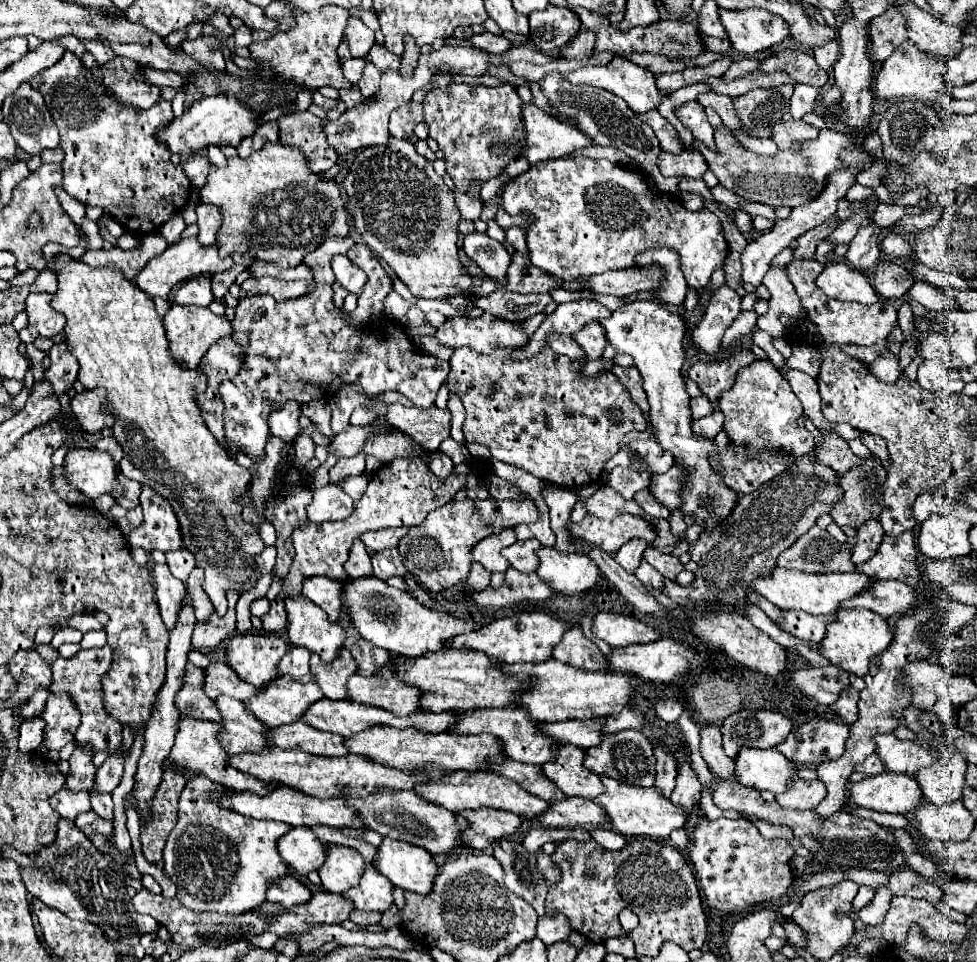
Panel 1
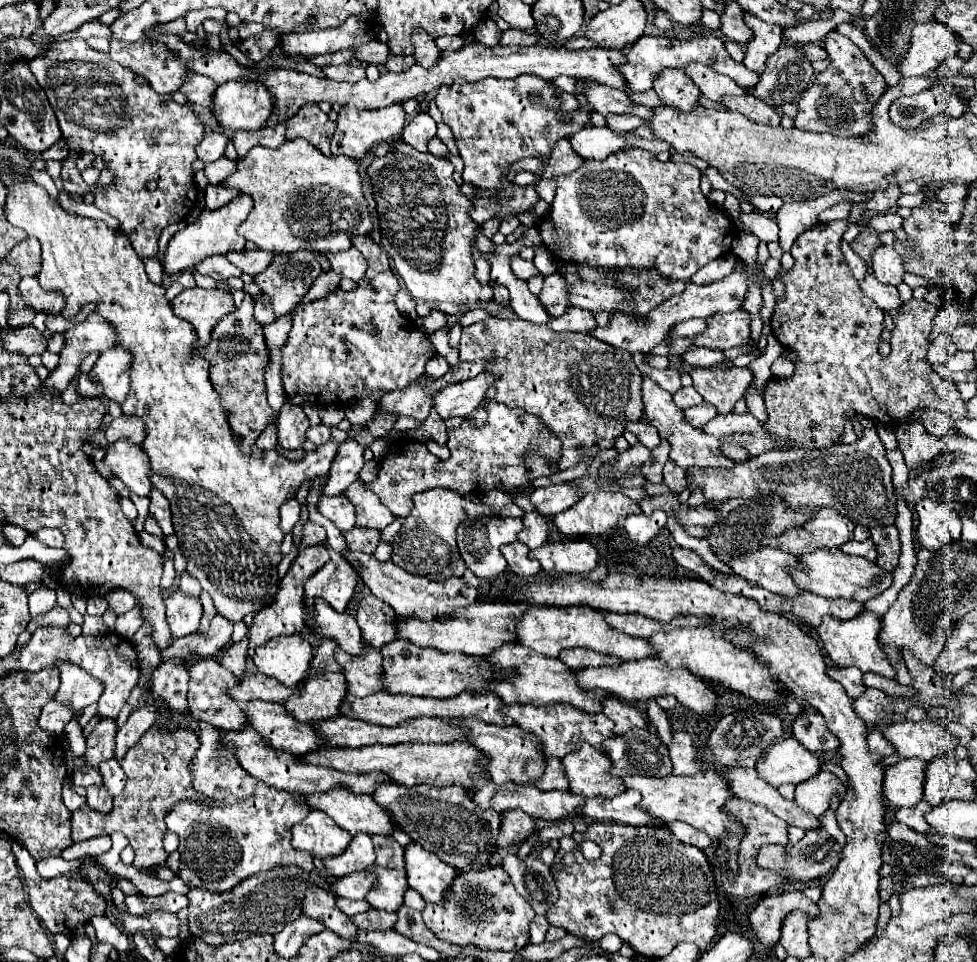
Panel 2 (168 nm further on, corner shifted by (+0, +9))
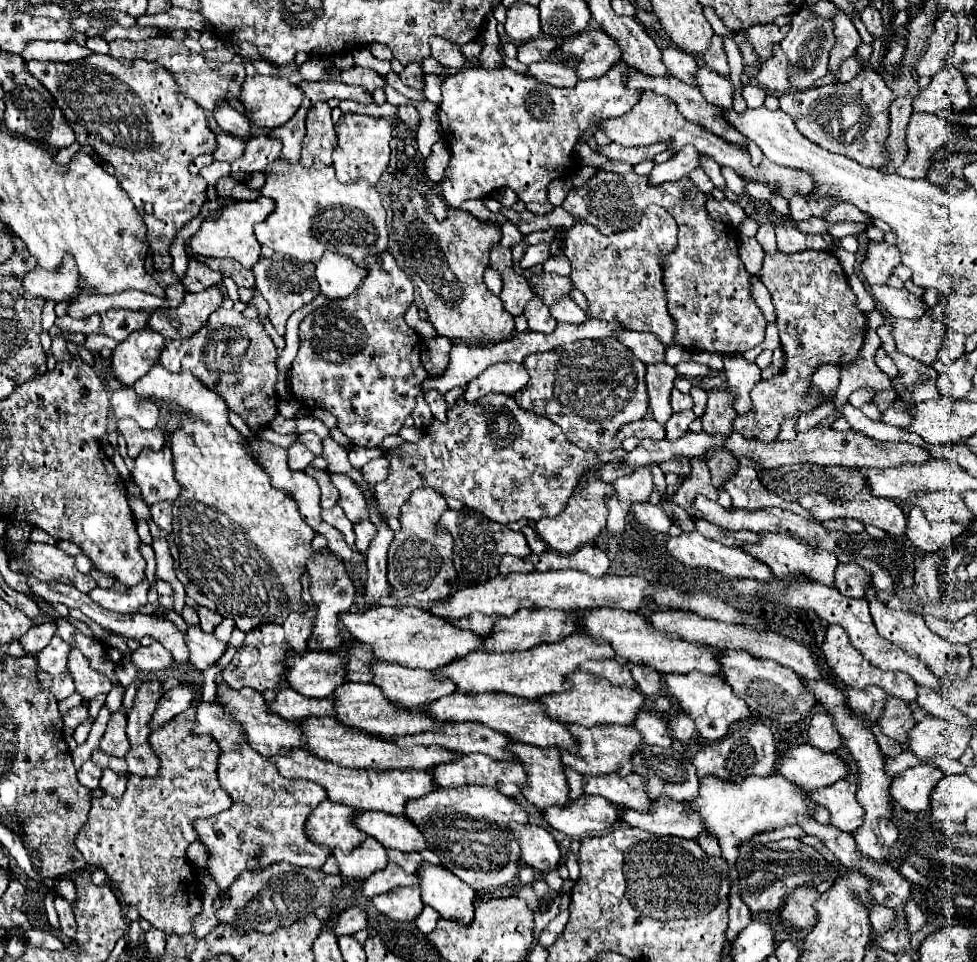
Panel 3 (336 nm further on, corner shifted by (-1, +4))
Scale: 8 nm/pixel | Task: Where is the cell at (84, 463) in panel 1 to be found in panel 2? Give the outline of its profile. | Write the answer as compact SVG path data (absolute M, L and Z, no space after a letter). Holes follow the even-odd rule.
M120 440L112 446L104 446L104 450L104 464L112 468L114 476L118 476L134 494L150 496L150 462L146 462L146 454L142 454L142 448L132 442Z

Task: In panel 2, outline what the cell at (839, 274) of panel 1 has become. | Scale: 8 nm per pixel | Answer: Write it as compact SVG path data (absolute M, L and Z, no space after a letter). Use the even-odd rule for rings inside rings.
M868 274L868 276L860 282L860 288L862 288L862 292L864 292L868 298L872 298L884 312L902 306L902 300L900 300L900 296L898 296L896 286L880 284L880 282L874 278L874 274Z

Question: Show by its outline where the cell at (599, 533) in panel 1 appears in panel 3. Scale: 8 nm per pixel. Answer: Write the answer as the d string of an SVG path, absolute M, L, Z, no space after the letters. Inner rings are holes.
M591 479L591 483L587 483L587 487L583 489L583 495L571 495L567 507L557 515L557 517L543 517L537 521L537 533L541 535L541 539L545 539L545 543L555 549L555 551L565 551L571 553L577 549L577 545L585 545L587 541L595 539L607 523L607 503L605 497L615 497L617 491L611 483L599 481L595 483Z

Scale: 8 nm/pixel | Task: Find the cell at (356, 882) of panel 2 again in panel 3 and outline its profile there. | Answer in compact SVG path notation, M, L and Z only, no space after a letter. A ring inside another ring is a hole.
M389 863L385 869L369 875L361 883L359 891L361 891L363 899L371 899L371 897L387 893L399 885L417 885L417 875L407 875L403 869L399 869L399 865Z

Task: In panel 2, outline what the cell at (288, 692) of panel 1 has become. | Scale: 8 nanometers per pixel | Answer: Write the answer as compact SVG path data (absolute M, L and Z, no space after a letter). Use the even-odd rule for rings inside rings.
M314 674L302 682L300 696L286 700L290 716L302 722L318 722L340 716L342 702L346 702L346 678L342 674Z

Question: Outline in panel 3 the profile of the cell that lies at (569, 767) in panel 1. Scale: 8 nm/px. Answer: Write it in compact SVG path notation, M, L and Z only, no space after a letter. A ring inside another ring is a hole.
M617 773L611 775L589 775L585 783L587 795L601 795L613 805L629 807L635 811L647 811L651 805L651 799L645 793L645 781L629 773L625 777L619 777Z

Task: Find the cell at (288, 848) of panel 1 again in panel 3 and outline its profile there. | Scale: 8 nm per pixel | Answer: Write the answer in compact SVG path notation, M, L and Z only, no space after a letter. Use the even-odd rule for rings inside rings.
M325 799L309 815L305 833L315 845L323 845L329 851L341 849L343 853L351 853L367 837L353 825L353 817L355 811L351 811L351 807Z

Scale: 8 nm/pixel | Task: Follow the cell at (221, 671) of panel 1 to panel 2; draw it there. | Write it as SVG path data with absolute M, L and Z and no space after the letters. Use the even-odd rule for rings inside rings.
M248 672L246 678L230 690L234 700L266 700L266 702L286 702L286 698L298 694L298 688L288 688L262 672Z

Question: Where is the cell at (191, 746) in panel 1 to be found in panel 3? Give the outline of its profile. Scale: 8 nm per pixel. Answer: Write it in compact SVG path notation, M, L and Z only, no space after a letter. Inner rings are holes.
M283 749L275 757L271 757L271 763L277 767L277 771L287 779L307 779L317 785L321 785L327 791L327 799L333 803L343 803L357 811L385 811L385 813L403 813L403 807L409 799L417 799L429 791L435 789L435 783L431 783L429 771L363 771L363 769L345 769L339 765L331 765L323 759L315 759L313 755L307 755L303 749Z

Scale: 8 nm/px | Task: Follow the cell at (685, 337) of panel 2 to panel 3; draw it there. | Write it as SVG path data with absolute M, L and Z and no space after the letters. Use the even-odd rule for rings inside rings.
M627 331L627 335L623 335L623 339L619 339L619 341L625 347L629 347L631 351L635 351L635 355L645 365L655 365L655 363L663 363L665 361L667 345L663 347L663 343L657 339L657 335L639 333L639 331Z

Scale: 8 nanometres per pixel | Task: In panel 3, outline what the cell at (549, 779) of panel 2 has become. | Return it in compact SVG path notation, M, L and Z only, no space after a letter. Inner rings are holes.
M565 767L565 777L567 777L567 787L569 787L569 795L571 799L579 799L583 795L583 775L579 775L577 771L571 771L569 767Z

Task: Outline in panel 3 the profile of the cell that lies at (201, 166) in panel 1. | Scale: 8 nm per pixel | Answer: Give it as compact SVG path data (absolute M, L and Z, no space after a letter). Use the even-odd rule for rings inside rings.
M227 133L217 135L217 149L213 151L215 161L235 161L235 157L243 155L243 139L237 139Z

